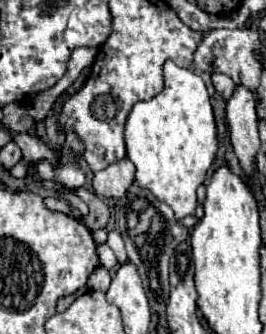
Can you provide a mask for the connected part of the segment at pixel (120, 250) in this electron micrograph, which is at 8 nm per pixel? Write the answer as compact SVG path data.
M110 232L108 234L108 246L114 250L114 254L118 258L118 264L128 262L128 256L126 256L126 250L124 250L124 242L122 242L122 238L120 238L118 232Z

